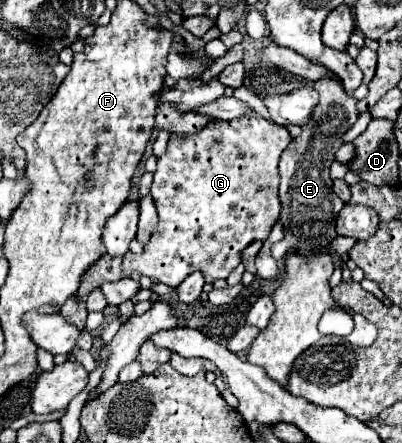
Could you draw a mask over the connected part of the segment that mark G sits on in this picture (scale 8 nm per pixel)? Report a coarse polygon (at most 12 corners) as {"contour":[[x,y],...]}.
{"contour":[[257,112],[171,136],[139,270],[227,278],[279,218],[289,130]]}

